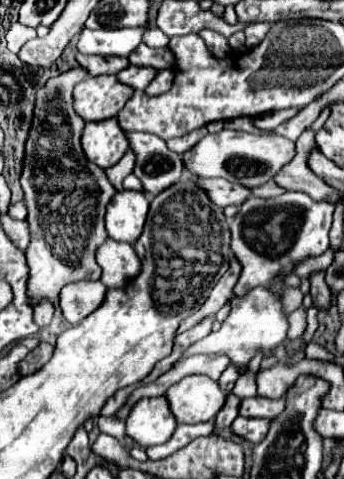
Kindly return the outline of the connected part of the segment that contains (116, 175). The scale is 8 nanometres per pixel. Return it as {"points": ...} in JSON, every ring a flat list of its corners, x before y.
{"points":[[127,151,127,155,123,155,119,163,115,163,115,165,109,167,109,169,105,169,105,175,107,175,109,183,111,183,117,191,123,191,123,185,121,185,123,179,125,179,129,173,133,173,133,159,135,159,133,151]]}

